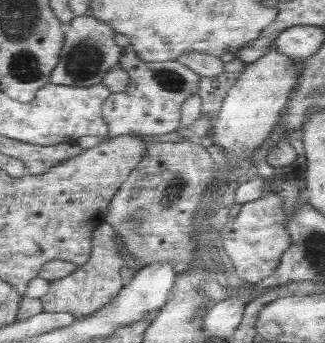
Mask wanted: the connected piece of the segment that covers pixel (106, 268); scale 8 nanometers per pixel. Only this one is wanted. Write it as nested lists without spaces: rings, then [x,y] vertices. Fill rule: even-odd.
[[[101,222],[92,235],[92,252],[89,259],[79,266],[75,273],[50,281],[48,292],[40,299],[22,296],[16,320],[28,320],[41,312],[69,312],[74,315],[75,321],[83,319],[93,312],[99,311],[107,303],[111,303],[125,284],[125,279],[120,274],[120,267],[125,263],[117,257],[113,241],[114,229],[108,223]]]

